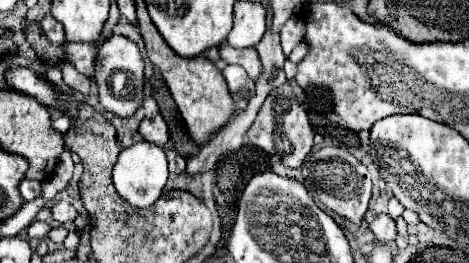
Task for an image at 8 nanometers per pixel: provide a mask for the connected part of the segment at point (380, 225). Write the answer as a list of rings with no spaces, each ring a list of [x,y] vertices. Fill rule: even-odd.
[[[386,214],[376,216],[370,222],[370,230],[376,234],[376,238],[380,242],[392,242],[396,238],[396,222],[390,216],[386,216]]]

